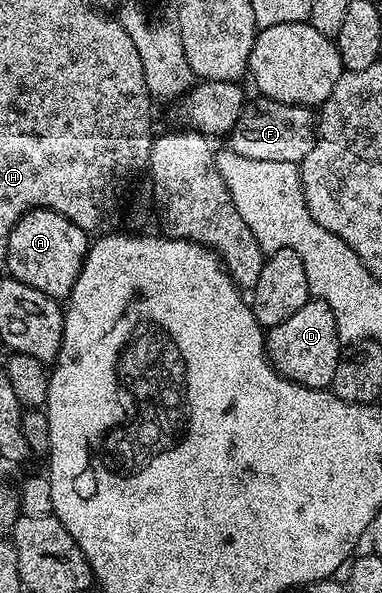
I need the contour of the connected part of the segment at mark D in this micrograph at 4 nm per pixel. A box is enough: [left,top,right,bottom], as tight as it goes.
[266,298,342,390]

